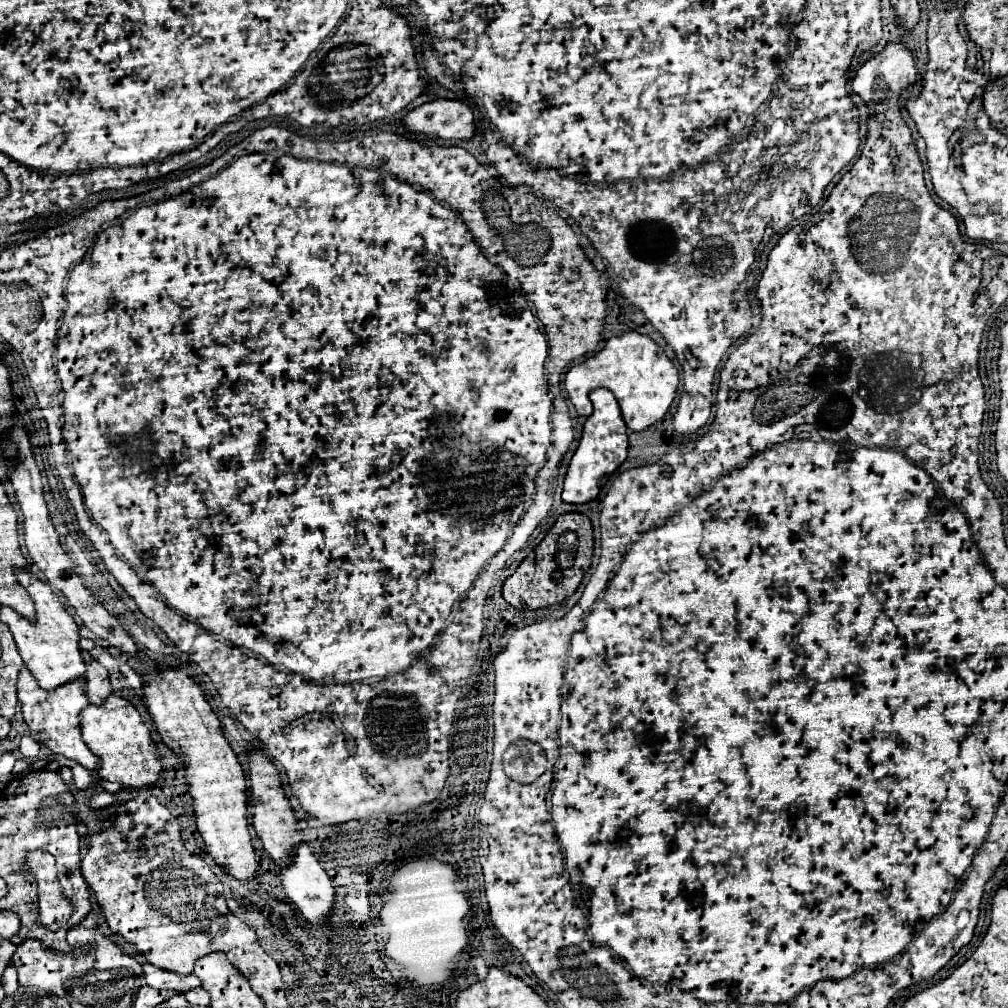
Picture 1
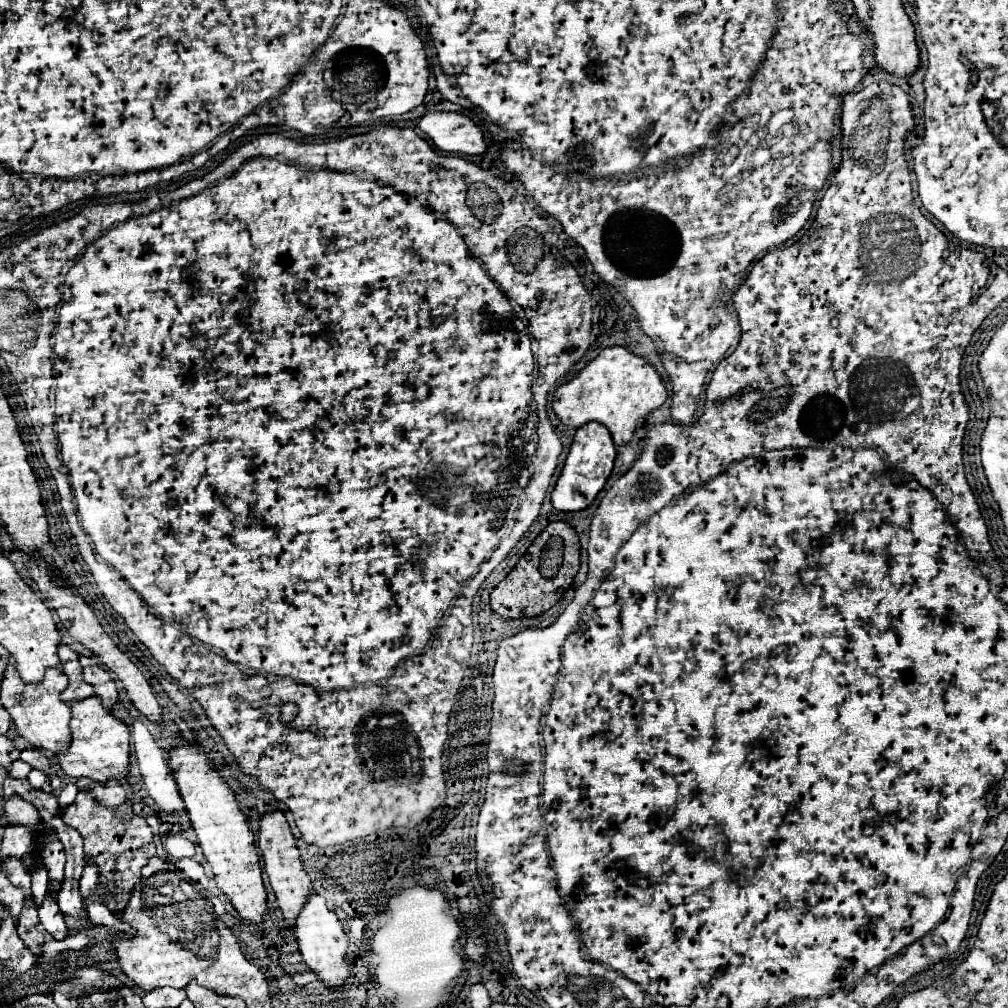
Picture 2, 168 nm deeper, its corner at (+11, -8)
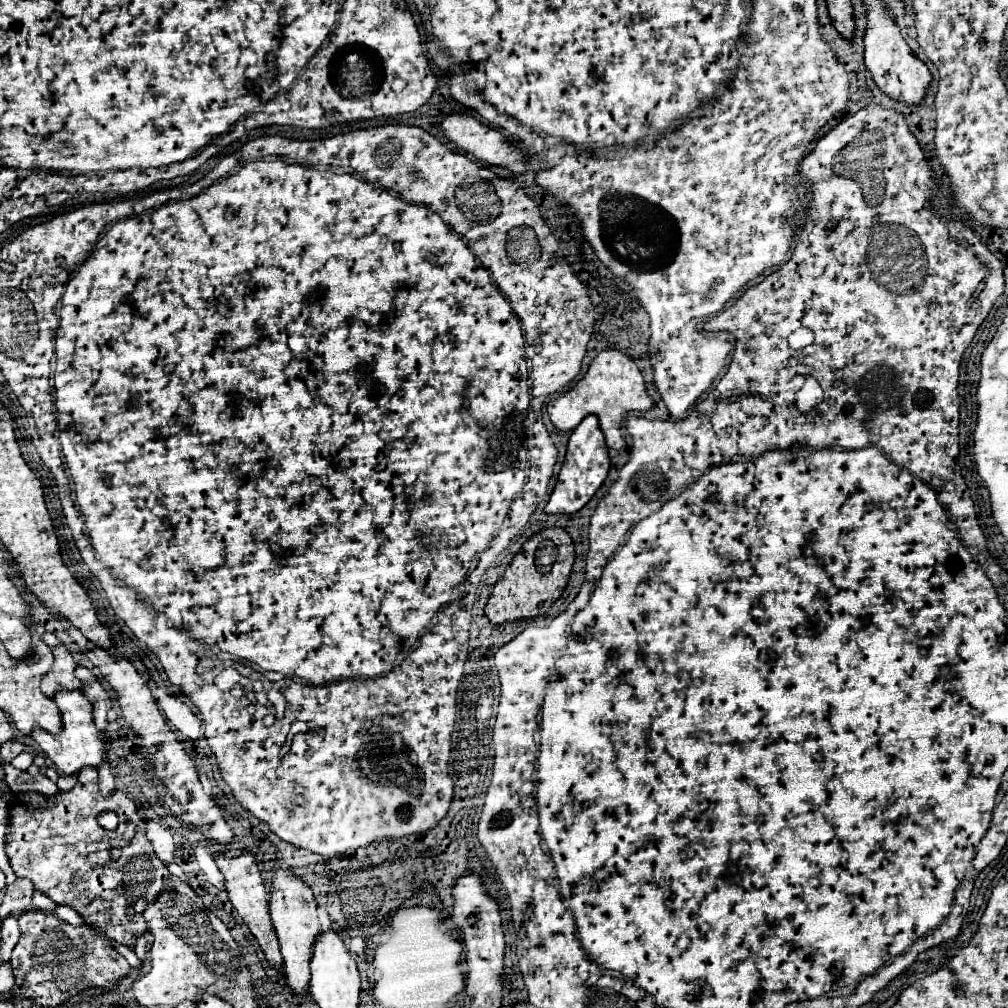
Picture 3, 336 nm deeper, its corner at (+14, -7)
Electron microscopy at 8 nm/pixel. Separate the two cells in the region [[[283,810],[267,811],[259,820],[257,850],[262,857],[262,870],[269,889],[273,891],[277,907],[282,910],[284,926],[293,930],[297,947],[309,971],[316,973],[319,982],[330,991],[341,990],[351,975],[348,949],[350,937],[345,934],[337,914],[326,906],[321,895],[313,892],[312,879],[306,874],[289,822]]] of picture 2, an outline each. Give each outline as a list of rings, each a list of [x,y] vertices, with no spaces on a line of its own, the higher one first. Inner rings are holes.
[[[283,810],[267,811],[259,820],[259,838],[256,841],[257,850],[262,857],[262,870],[269,889],[273,891],[277,907],[282,910],[284,926],[293,930],[297,915],[302,912],[307,897],[313,894],[312,879],[306,874],[297,846],[297,839],[292,834],[289,822]]]
[[[315,893],[307,897],[302,912],[297,915],[296,926],[293,929],[297,947],[309,971],[316,973],[319,982],[330,991],[341,990],[351,975],[350,956],[348,949],[350,937],[345,934],[337,914],[326,906],[321,895]]]

